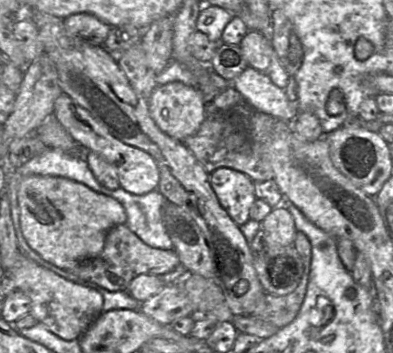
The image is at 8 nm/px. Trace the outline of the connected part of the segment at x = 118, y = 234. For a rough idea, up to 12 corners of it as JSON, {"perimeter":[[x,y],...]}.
{"perimeter":[[126,224],[72,272],[124,291],[138,275],[182,265],[174,249],[146,245]]}

